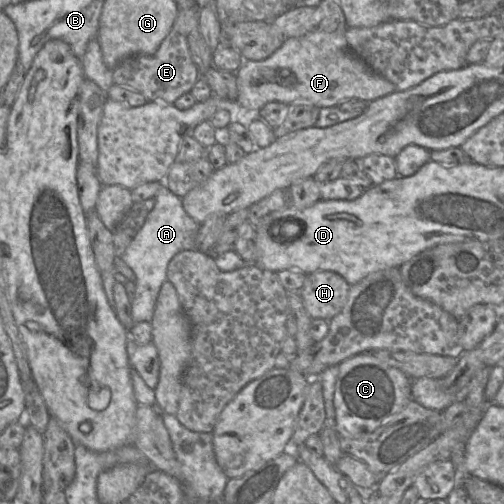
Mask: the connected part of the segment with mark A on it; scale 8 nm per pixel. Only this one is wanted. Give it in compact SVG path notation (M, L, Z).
M164 183L155 200L156 204L148 213L144 225L120 258L136 275L136 292L131 306L134 324L152 321L160 289L167 280L169 262L182 251L196 250L196 237L200 228L184 210L182 199L173 194Z

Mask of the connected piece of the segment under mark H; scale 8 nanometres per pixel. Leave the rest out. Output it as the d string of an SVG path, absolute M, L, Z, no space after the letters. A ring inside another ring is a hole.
M319 270L307 274L299 294L312 319L330 321L343 309L350 284L338 273Z

